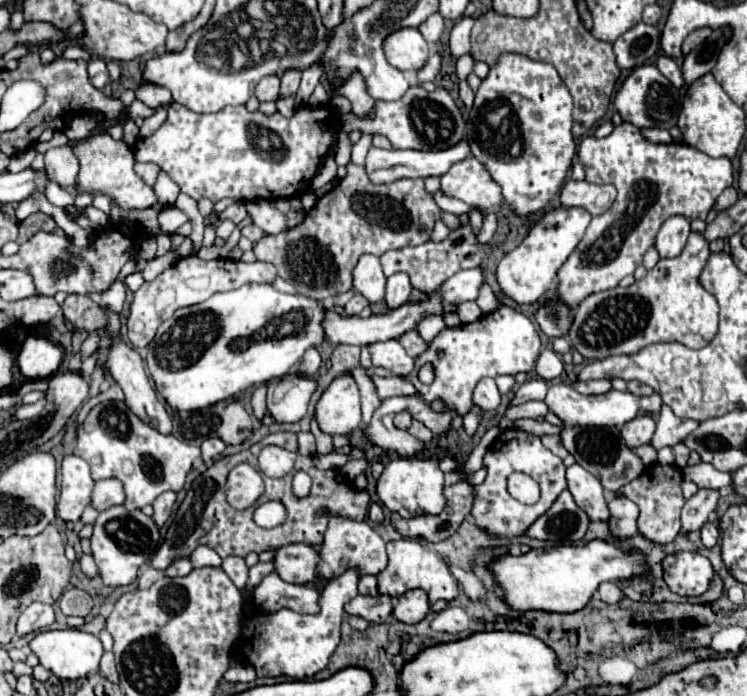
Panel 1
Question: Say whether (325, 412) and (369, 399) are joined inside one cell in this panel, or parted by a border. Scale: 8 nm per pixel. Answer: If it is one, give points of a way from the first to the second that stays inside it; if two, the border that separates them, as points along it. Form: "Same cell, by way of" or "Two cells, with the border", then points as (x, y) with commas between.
Two cells, with the border (351, 374), (352, 377), (354, 377), (360, 392), (363, 427)

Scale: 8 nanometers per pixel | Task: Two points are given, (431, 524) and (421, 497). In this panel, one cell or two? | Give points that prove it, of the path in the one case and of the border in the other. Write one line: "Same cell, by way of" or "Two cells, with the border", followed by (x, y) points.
Two cells, with the border (393, 512), (398, 513), (404, 519), (411, 519), (425, 514), (438, 515), (446, 507), (445, 487)

